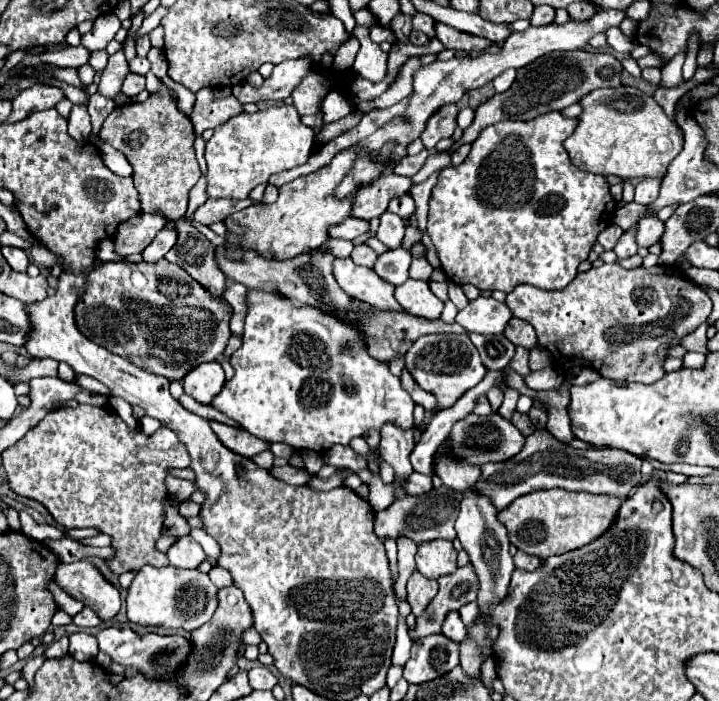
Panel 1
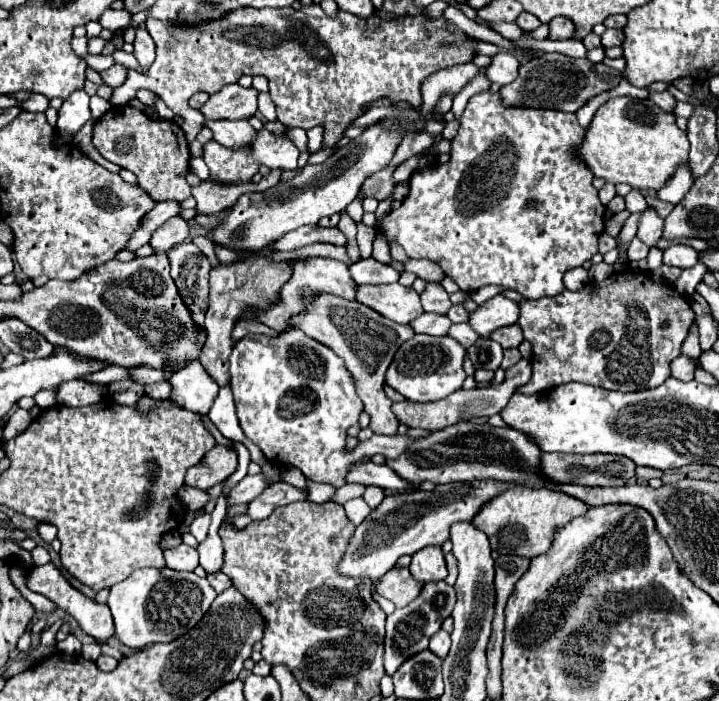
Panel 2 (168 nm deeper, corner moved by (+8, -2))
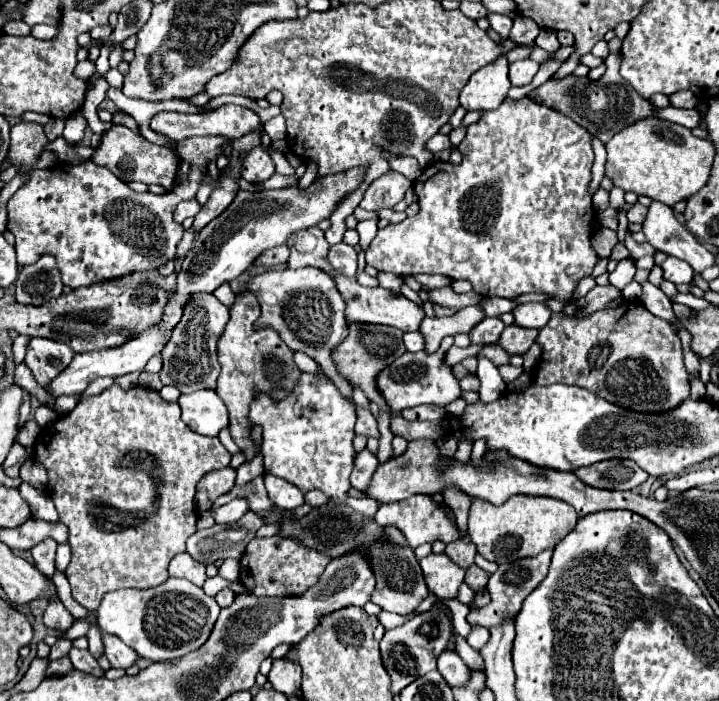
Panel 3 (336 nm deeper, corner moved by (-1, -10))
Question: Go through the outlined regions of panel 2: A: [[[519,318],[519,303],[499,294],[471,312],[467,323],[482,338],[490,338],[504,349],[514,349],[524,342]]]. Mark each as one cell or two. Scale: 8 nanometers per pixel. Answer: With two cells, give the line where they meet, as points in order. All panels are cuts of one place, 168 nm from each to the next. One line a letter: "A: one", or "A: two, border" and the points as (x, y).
A: two, border (517, 323), (499, 327), (488, 337)

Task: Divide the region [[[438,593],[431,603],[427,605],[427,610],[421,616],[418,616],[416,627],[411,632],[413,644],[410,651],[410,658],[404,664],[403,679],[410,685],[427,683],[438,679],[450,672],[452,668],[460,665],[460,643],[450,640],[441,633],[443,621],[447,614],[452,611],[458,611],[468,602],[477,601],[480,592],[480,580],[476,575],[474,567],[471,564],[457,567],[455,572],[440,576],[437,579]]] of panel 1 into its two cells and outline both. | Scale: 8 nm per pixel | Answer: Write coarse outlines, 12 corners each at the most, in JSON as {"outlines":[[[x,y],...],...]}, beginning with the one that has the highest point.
{"outlines":[[[471,564],[437,579],[438,593],[418,616],[413,640],[441,633],[447,614],[477,601]],[[443,633],[413,640],[403,679],[438,679],[460,665],[460,643]]]}

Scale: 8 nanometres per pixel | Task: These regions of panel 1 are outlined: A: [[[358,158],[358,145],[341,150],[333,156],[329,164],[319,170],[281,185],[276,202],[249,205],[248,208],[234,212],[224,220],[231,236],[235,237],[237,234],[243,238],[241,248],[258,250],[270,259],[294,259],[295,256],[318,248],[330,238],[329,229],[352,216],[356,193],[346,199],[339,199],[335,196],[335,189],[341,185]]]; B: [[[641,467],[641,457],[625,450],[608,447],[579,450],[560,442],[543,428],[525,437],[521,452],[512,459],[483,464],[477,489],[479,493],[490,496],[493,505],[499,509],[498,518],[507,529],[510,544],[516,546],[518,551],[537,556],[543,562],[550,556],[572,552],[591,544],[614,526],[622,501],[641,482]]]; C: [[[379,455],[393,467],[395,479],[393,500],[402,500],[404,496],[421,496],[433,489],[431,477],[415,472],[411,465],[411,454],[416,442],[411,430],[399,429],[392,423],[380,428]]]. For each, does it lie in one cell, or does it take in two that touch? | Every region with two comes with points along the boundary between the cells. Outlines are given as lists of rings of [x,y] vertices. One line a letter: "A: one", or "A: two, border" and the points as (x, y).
A: one
B: two, border (622, 500), (604, 493), (553, 487), (519, 495), (499, 511)
C: two, border (414, 472), (407, 478), (403, 486), (407, 494)

